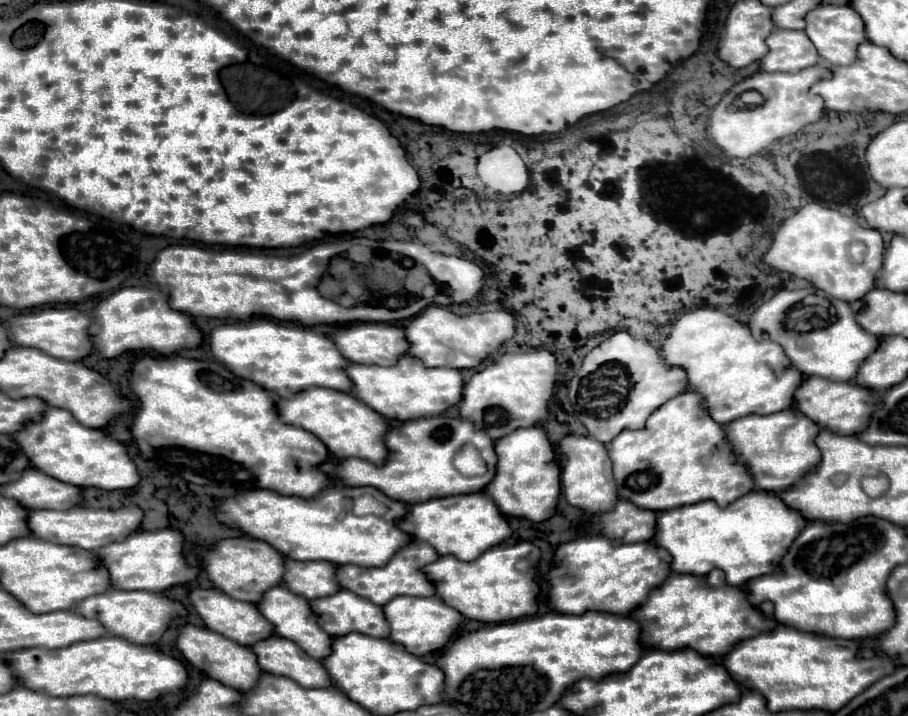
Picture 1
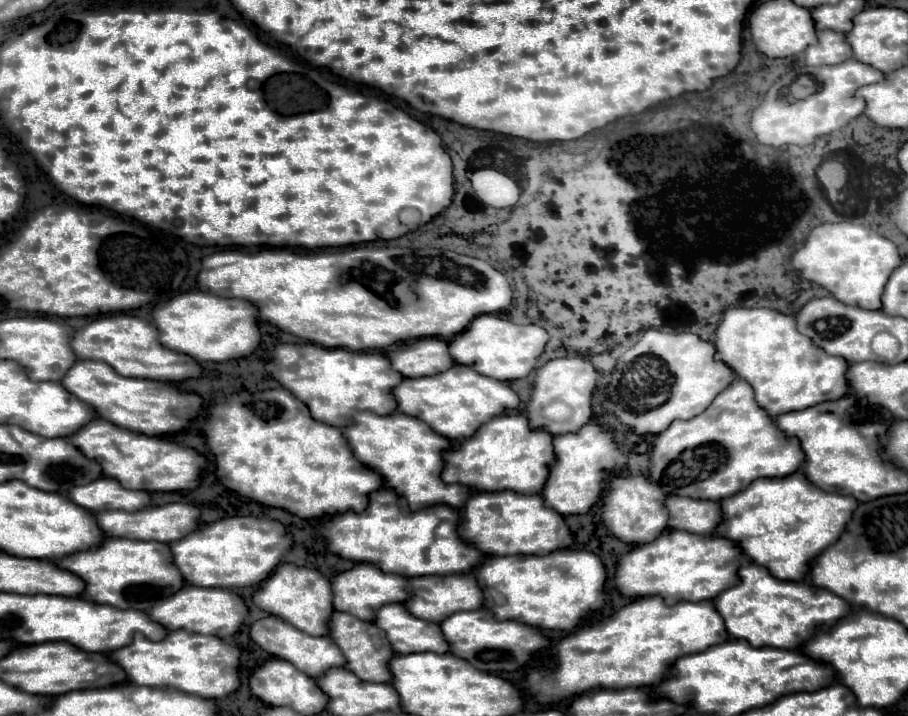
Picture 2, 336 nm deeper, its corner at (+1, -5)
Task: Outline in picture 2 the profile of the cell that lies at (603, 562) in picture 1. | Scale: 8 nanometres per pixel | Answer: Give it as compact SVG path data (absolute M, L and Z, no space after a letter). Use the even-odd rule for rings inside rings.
M672 530L650 544L640 544L618 560L616 586L622 594L664 596L664 600L714 600L720 592L740 582L738 570L744 564L744 552L738 542L724 536L702 536L684 530Z

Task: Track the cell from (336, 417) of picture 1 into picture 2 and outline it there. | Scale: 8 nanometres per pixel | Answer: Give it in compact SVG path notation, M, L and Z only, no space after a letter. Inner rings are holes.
M360 412L354 416L354 424L346 426L342 432L344 436L348 436L348 442L352 444L356 458L362 464L368 464L370 468L380 472L384 476L386 486L394 490L398 496L404 496L414 512L436 504L448 504L450 508L464 508L466 500L472 496L470 488L462 484L446 484L440 476L444 470L442 452L454 448L452 440L440 436L428 424L416 420L414 416L402 412L394 412L390 416Z

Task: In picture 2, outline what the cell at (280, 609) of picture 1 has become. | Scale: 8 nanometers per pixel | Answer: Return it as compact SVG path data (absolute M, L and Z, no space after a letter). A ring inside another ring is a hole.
M334 612L330 618L330 638L338 644L338 648L344 652L348 664L346 668L350 672L354 672L358 678L366 680L366 682L390 682L392 680L392 672L390 672L390 660L394 658L396 650L392 648L392 644L388 642L388 636L382 628L378 628L372 622L364 622L352 614L346 612Z

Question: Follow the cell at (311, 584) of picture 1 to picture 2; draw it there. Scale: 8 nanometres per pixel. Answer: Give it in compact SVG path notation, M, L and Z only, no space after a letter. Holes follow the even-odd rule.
M356 564L352 570L338 574L332 580L332 590L334 590L334 608L338 612L348 612L366 622L374 622L376 612L382 606L406 602L412 596L412 592L408 590L408 578L398 574L386 574L374 564Z

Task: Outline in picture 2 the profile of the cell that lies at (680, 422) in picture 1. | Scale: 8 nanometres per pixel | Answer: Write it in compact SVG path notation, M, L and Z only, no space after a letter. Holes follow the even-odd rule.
M736 378L716 400L692 420L676 420L668 430L656 436L654 448L650 452L652 470L650 480L660 484L670 496L690 496L696 500L724 500L744 490L756 478L780 478L796 472L806 462L798 438L788 438L774 422L774 418L758 406L754 390L746 380Z

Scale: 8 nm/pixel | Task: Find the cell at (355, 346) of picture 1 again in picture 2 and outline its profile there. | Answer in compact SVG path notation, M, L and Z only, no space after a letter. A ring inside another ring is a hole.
M420 338L388 354L392 368L406 378L434 376L446 372L456 362L448 352L448 342L440 338Z

